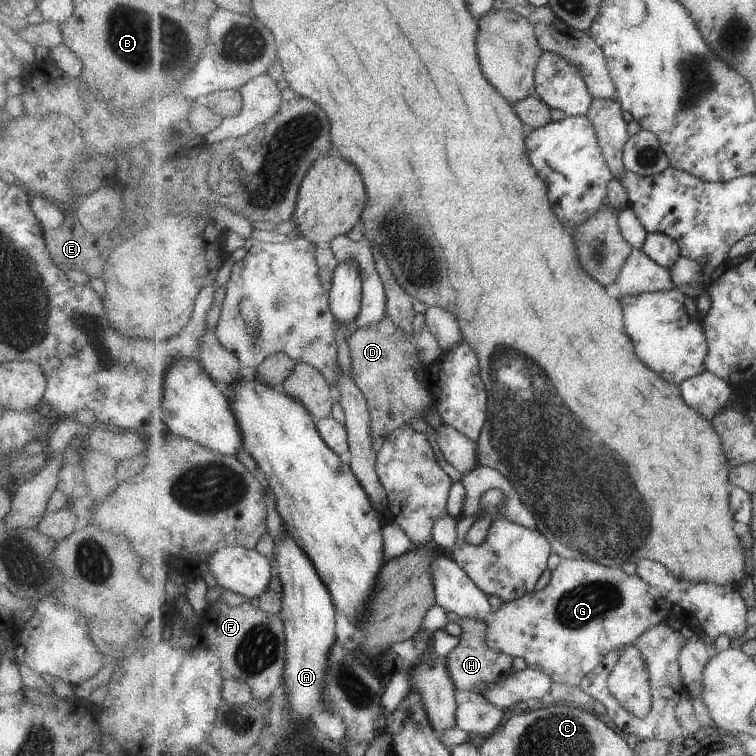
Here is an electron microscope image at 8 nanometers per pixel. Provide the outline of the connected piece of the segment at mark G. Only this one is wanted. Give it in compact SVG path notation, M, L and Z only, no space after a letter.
M562 559L545 588L530 592L520 599L503 602L501 608L495 612L495 618L489 620L490 631L487 638L491 649L513 657L519 656L527 662L527 666L546 672L554 682L571 686L582 684L585 676L593 672L610 652L622 649L619 662L608 680L609 690L633 716L643 717L651 712L653 695L647 660L634 642L649 628L669 620L671 611L664 600L663 590L649 584L642 576L629 575L625 570L595 561L589 562L587 559Z

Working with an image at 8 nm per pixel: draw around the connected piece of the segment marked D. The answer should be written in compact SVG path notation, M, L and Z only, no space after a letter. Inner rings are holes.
M388 316L383 318L379 324L351 330L351 336L347 340L352 357L352 378L357 386L365 394L371 414L371 430L374 438L387 438L389 434L397 428L409 427L413 418L423 419L429 412L429 408L435 403L436 397L431 396L423 380L418 377L417 366L422 364L421 354L416 346L413 337L409 337L407 332L403 332L397 324Z

